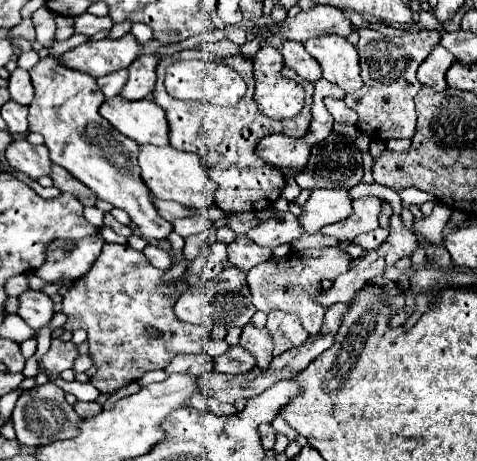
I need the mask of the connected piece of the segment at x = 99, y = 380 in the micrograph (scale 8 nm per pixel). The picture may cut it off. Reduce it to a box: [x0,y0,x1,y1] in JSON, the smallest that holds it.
[62,244,210,396]

